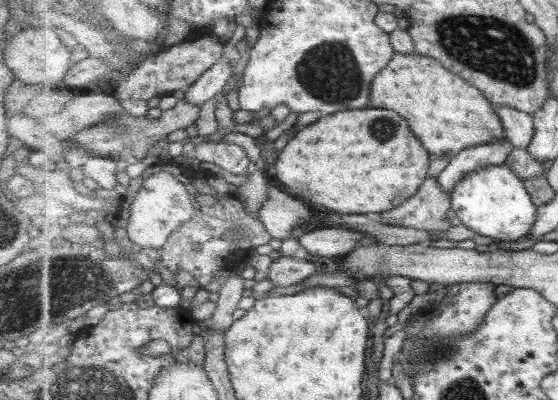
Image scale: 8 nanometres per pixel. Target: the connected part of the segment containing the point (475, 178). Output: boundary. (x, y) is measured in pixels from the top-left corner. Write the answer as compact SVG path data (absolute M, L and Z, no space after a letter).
M490 166L470 174L452 194L453 209L463 225L478 235L500 241L517 241L528 237L535 228L539 207L533 202L526 181L508 166Z

